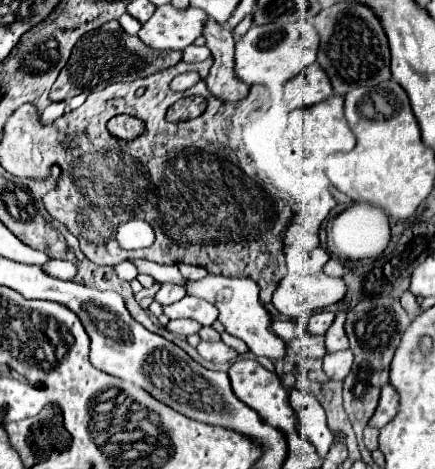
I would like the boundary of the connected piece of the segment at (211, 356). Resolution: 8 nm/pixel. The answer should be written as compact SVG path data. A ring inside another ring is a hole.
M200 341L196 351L200 353L202 359L212 361L212 363L226 363L226 361L232 361L232 359L238 357L238 353L232 347L228 347L226 343L222 343L222 341L218 341L218 343Z

